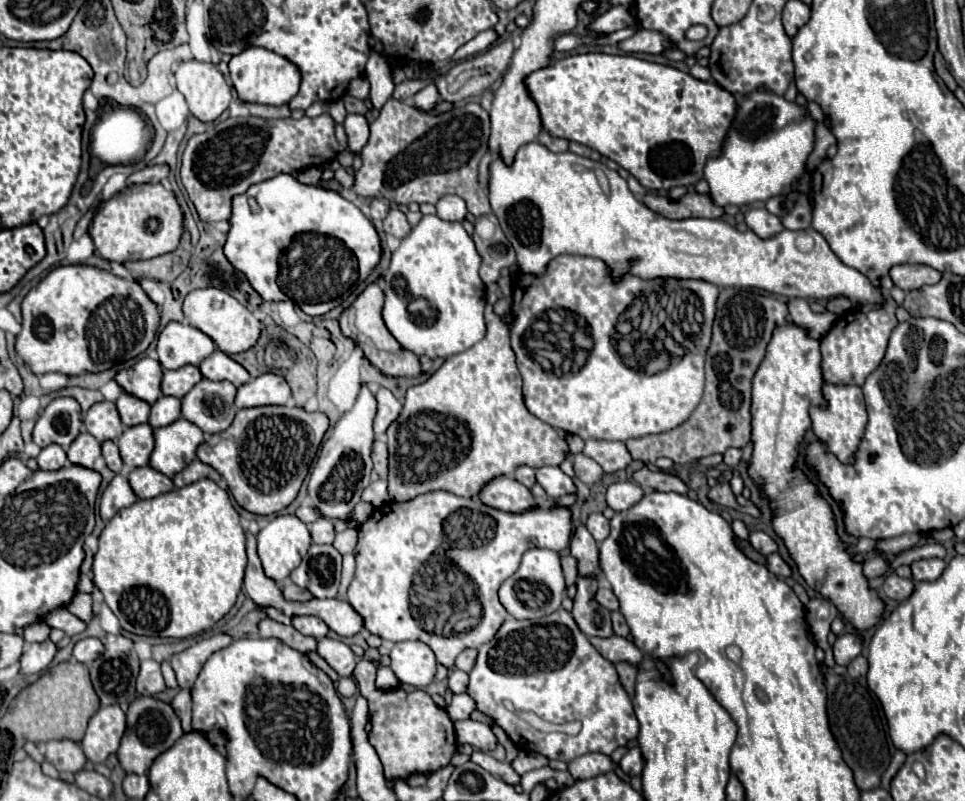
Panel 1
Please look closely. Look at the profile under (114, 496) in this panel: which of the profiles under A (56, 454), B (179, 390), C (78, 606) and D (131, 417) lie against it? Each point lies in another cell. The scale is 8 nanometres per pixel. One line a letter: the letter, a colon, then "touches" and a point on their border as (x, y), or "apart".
A: apart
B: apart
C: apart
D: apart

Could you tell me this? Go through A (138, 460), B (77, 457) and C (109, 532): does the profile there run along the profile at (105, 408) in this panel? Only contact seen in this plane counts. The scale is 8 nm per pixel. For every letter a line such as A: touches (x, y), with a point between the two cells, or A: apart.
A: touches (120, 434)
B: touches (92, 434)
C: apart

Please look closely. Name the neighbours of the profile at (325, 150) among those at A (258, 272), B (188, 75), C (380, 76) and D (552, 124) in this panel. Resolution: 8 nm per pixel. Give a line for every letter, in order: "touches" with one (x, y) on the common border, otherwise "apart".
A: touches (257, 183)
B: touches (214, 121)
C: apart
D: apart

